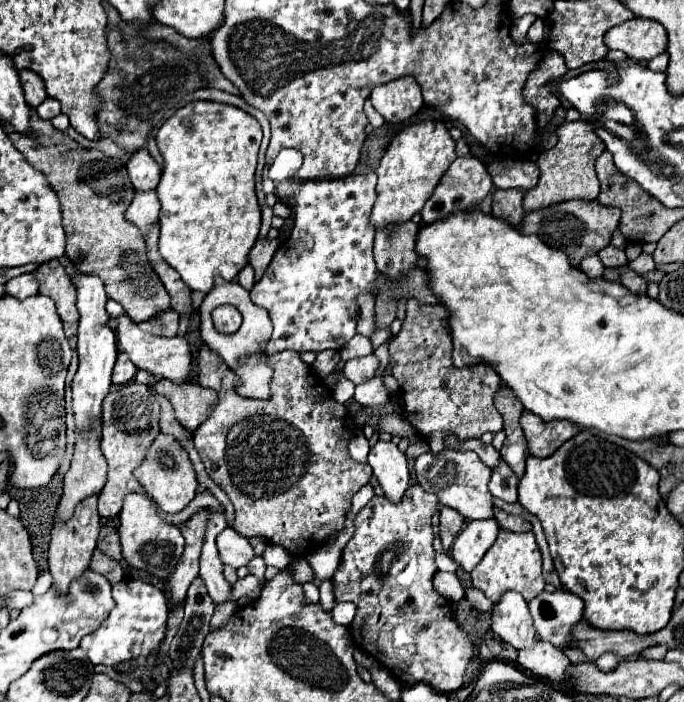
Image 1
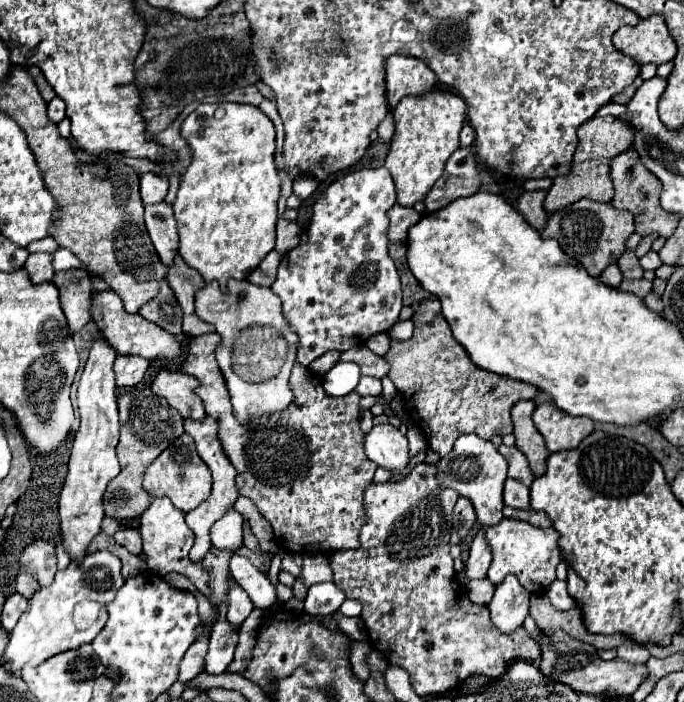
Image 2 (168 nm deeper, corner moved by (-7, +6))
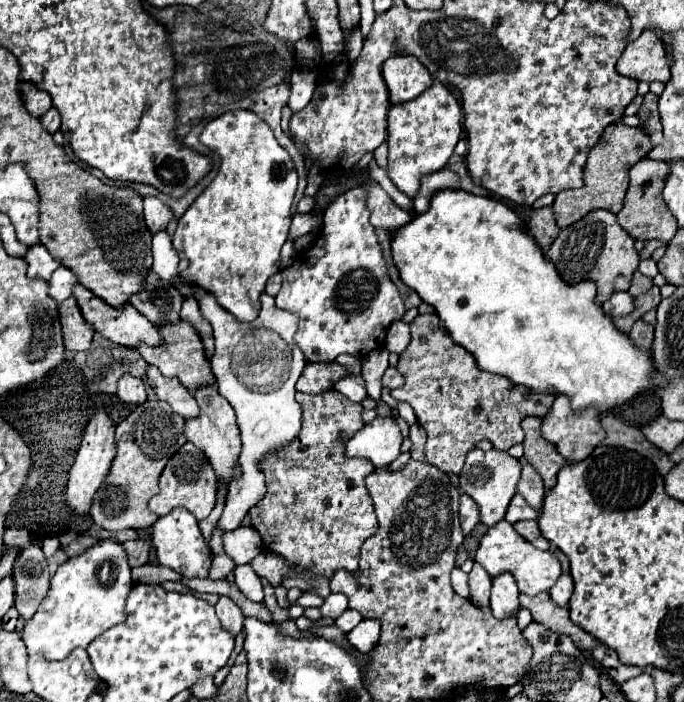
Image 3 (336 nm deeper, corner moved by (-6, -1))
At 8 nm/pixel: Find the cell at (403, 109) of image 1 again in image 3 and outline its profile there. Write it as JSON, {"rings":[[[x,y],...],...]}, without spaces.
{"rings":[[[391,56],[383,64],[383,80],[391,104],[409,102],[433,84],[429,70],[415,56]]]}

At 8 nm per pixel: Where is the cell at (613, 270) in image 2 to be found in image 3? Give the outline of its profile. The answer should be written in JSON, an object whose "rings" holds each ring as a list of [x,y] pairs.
{"rings":[[[617,292],[615,296],[611,296],[603,306],[603,312],[609,316],[609,318],[621,318],[621,316],[627,316],[633,312],[635,304],[633,304],[633,298],[627,294],[627,292]]]}

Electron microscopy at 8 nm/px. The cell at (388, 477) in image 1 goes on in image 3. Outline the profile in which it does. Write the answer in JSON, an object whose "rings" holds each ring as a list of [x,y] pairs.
{"rings":[[[375,418],[345,440],[345,454],[367,458],[375,468],[387,468],[401,454],[401,430],[395,418]]]}

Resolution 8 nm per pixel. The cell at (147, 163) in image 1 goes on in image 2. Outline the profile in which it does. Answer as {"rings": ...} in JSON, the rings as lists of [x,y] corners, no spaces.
{"rings":[[[142,173],[140,175],[140,193],[142,193],[144,205],[164,201],[164,197],[168,193],[168,177],[156,175],[156,173]]]}

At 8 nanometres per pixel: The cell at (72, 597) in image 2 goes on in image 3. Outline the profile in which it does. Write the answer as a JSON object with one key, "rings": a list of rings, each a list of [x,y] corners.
{"rings":[[[109,538],[69,558],[51,578],[47,598],[21,632],[29,654],[41,652],[49,660],[63,660],[73,648],[87,648],[99,634],[125,620],[125,600],[133,586],[131,566],[121,542]]]}

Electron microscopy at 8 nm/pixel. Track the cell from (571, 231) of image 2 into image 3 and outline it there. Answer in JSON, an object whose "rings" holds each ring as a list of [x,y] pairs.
{"rings":[[[593,210],[583,220],[563,228],[545,256],[567,284],[593,280],[597,284],[597,304],[603,304],[611,294],[629,290],[639,264],[639,254],[633,244],[635,240],[619,226],[613,212]]]}

